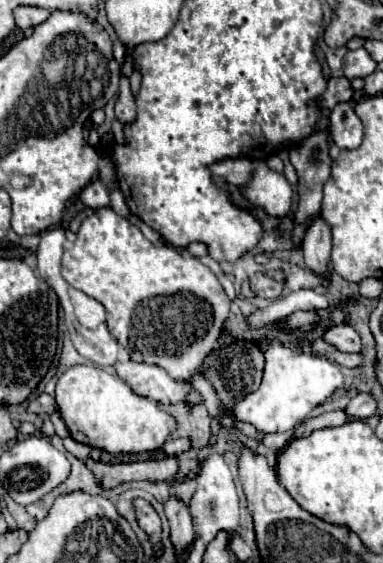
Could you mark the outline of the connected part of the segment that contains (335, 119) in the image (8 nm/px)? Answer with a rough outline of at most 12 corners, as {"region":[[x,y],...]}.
{"region":[[348,101],[330,111],[330,135],[340,149],[356,149],[364,127]]}

